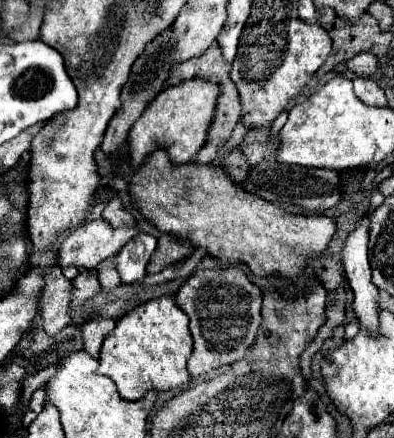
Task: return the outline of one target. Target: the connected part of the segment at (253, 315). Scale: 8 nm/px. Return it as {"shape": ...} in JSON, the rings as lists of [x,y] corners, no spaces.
{"shape":[[[237,265],[195,271],[177,291],[175,303],[191,319],[193,353],[187,367],[193,377],[239,361],[253,345],[261,325],[261,289],[253,285],[247,273]]]}

